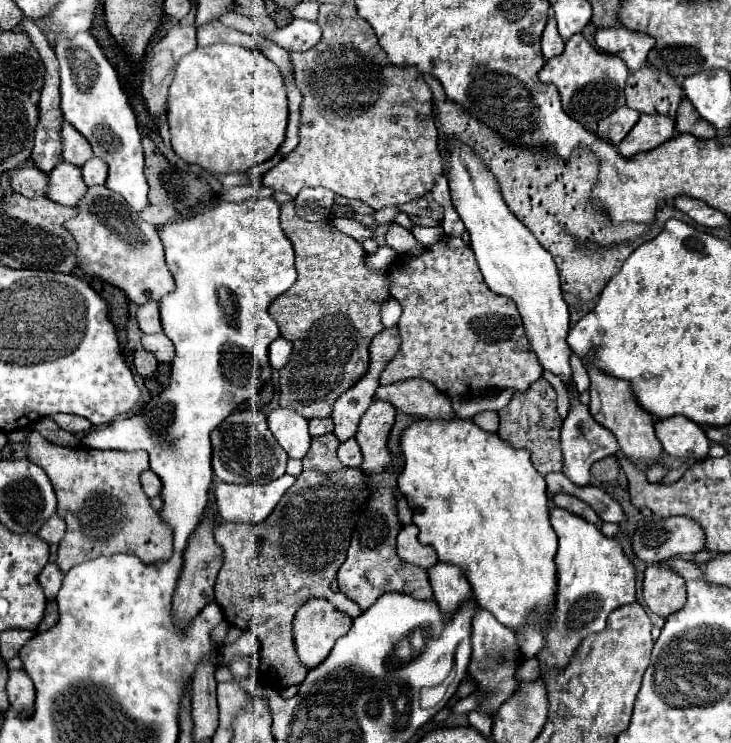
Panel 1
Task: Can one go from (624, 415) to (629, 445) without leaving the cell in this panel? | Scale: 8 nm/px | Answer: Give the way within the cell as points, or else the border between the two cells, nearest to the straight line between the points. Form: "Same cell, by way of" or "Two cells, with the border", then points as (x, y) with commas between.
Same cell, by way of (626, 445)

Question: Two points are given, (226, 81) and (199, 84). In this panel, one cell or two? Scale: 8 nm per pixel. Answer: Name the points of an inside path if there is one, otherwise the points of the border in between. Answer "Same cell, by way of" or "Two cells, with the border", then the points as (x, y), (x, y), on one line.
Same cell, by way of (213, 90)

